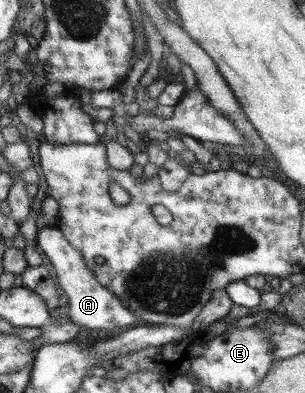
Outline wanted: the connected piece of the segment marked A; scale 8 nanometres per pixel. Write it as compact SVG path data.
M56 226L41 227L35 242L39 245L39 250L43 252L43 256L49 260L49 264L53 266L58 287L67 296L67 312L71 323L80 328L99 330L100 334L104 335L127 329L138 322L116 296L92 277L92 272L86 268L80 254L65 240Z

